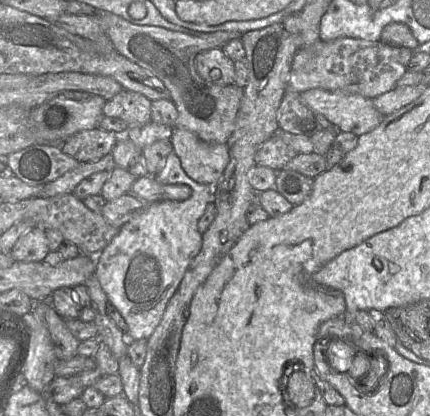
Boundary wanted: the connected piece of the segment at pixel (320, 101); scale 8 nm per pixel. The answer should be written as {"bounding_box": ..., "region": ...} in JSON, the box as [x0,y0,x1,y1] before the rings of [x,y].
{"bounding_box":[301,88,385,136],"region":[[[315,88],[301,93],[301,100],[326,117],[338,131],[356,136],[372,131],[385,117],[375,108],[373,99],[359,94]]]}

